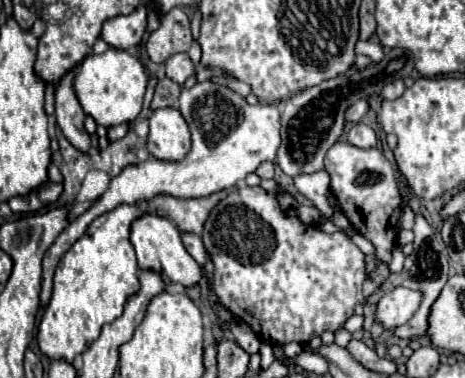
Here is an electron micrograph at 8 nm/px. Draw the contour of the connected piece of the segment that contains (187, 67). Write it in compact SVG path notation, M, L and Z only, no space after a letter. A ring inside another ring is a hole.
M177 53L171 59L167 59L165 69L167 69L167 77L179 85L185 85L185 81L195 75L195 63L189 59L187 53Z

